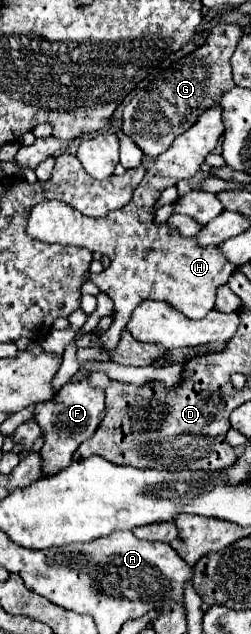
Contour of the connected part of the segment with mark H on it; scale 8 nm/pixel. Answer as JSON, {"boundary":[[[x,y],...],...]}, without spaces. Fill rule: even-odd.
{"boundary":[[[206,109],[198,117],[194,127],[178,135],[162,155],[142,157],[146,175],[136,187],[134,197],[128,205],[110,211],[106,217],[86,217],[68,203],[56,199],[42,201],[32,207],[26,229],[32,239],[44,243],[84,247],[92,253],[96,251],[110,259],[110,267],[103,272],[87,273],[87,280],[95,283],[114,301],[114,323],[106,333],[100,335],[100,345],[104,349],[110,351],[118,345],[120,331],[126,327],[132,309],[144,299],[164,301],[190,319],[202,319],[210,309],[214,309],[214,293],[218,285],[228,281],[230,273],[234,271],[234,265],[230,265],[230,261],[226,261],[226,257],[222,257],[216,247],[198,247],[192,237],[178,237],[178,233],[174,233],[174,229],[170,229],[166,223],[156,225],[154,215],[150,215],[150,209],[166,187],[176,185],[180,179],[190,179],[200,169],[204,157],[212,153],[222,133],[222,109]]]}

